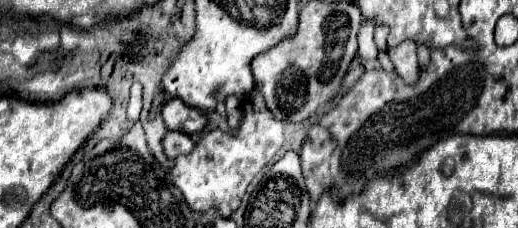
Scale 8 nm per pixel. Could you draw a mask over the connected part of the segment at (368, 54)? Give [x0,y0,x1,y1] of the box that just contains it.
[358,22,378,60]

